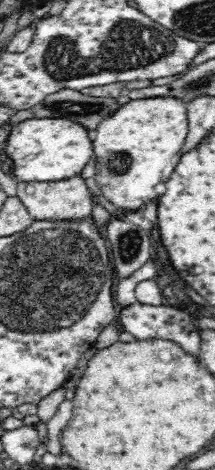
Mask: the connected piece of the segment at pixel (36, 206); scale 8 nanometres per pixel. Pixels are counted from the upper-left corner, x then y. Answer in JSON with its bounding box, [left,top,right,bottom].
[17,174,94,220]

